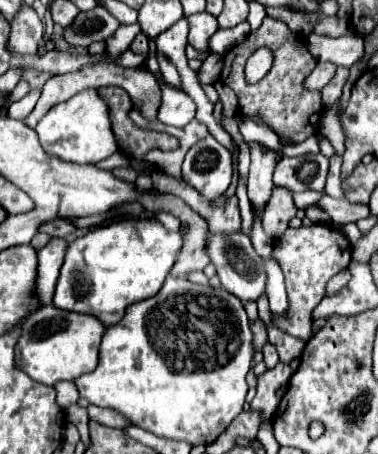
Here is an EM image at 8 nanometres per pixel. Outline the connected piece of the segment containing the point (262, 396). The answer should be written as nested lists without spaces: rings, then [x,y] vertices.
[[[276,364],[272,370],[266,370],[260,378],[257,378],[256,398],[250,402],[250,408],[260,412],[262,422],[270,420],[280,404],[280,400],[276,398],[276,390],[282,384],[288,384],[292,376],[292,368],[288,364]]]

